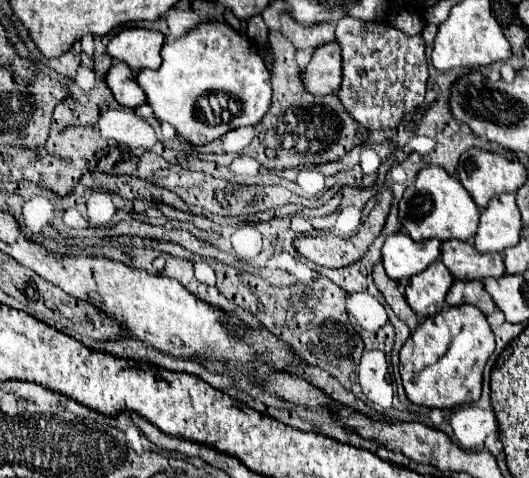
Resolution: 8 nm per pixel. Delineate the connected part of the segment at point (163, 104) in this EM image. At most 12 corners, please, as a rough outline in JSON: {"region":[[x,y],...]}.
{"region":[[204,23],[142,69],[156,119],[192,145],[256,125],[270,71]]}

